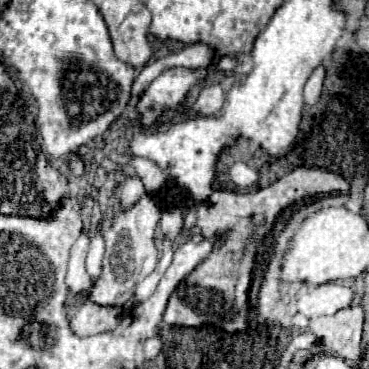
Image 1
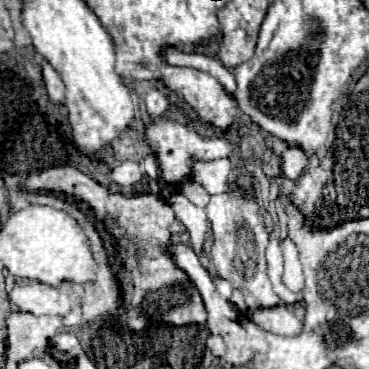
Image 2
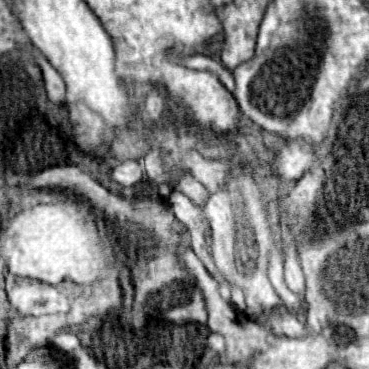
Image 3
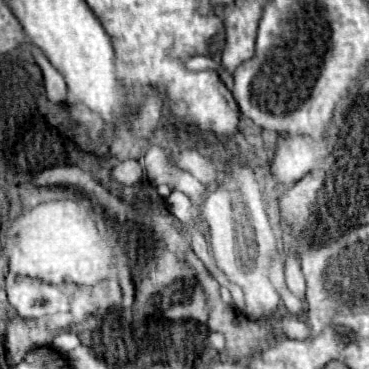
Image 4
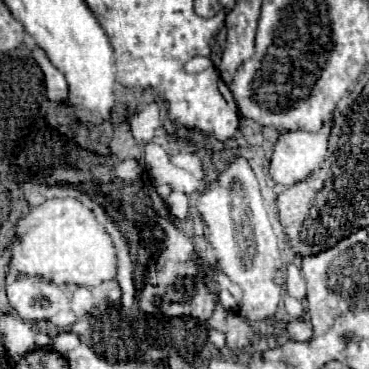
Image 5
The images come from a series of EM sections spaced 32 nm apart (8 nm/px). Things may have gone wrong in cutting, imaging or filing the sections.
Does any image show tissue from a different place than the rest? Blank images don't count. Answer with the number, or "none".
none

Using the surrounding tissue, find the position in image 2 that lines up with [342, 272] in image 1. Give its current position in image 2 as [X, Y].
[26, 272]

